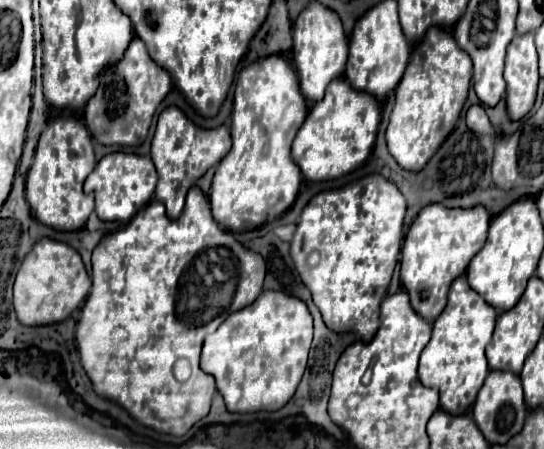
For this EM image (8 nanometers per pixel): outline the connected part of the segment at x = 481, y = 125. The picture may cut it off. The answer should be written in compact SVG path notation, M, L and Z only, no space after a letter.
M471 106L467 110L467 126L473 132L485 132L485 134L493 132L493 126L491 126L491 122L489 122L483 106Z

